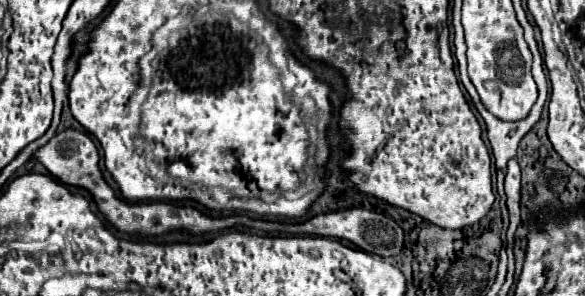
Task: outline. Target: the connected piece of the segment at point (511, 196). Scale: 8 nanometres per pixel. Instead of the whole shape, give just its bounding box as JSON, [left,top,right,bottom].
[506,160,520,208]

